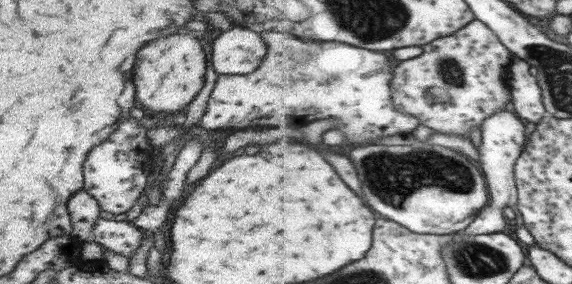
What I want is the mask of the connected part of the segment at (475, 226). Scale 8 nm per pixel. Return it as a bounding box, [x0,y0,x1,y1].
[464,109,527,235]

